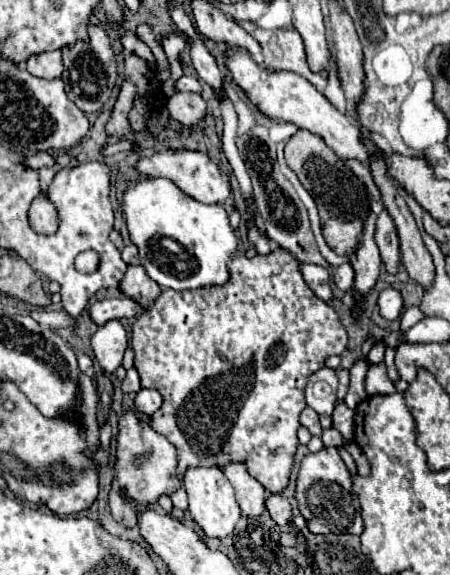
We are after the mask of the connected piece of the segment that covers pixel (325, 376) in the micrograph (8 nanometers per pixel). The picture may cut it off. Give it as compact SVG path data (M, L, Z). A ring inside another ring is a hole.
M321 368L315 374L311 374L307 388L305 388L305 400L307 406L313 408L317 414L321 426L331 426L331 414L337 404L337 374L331 368Z

